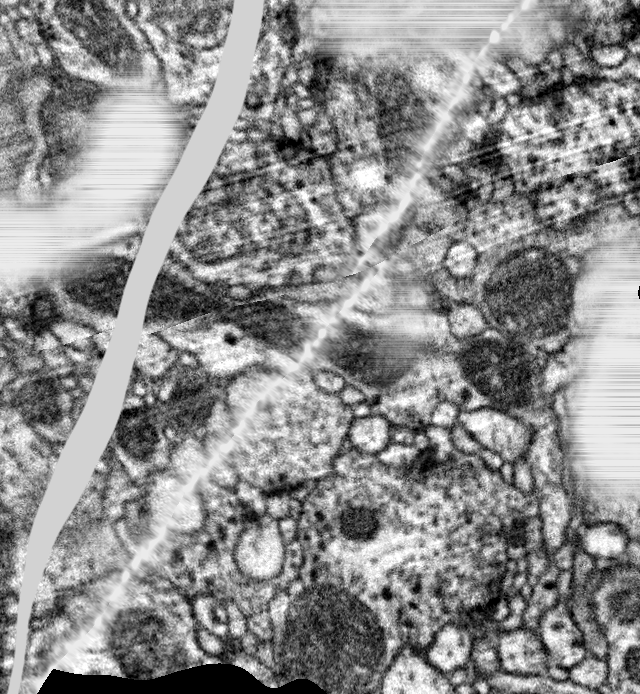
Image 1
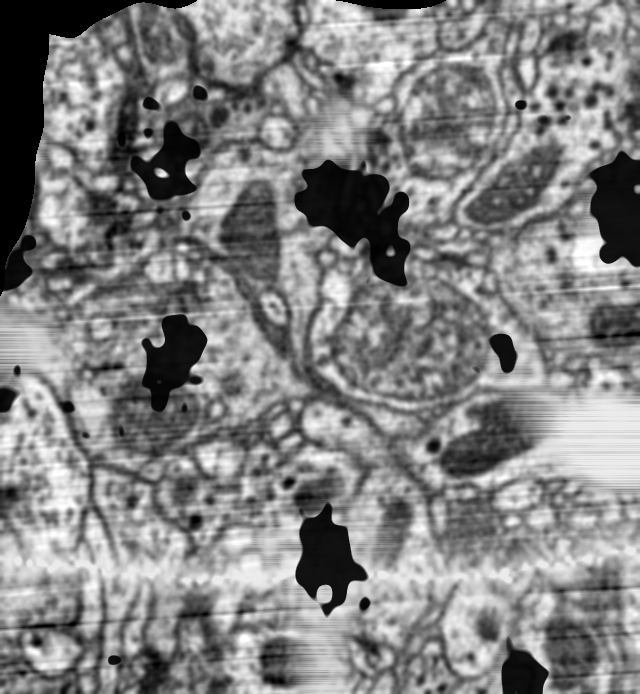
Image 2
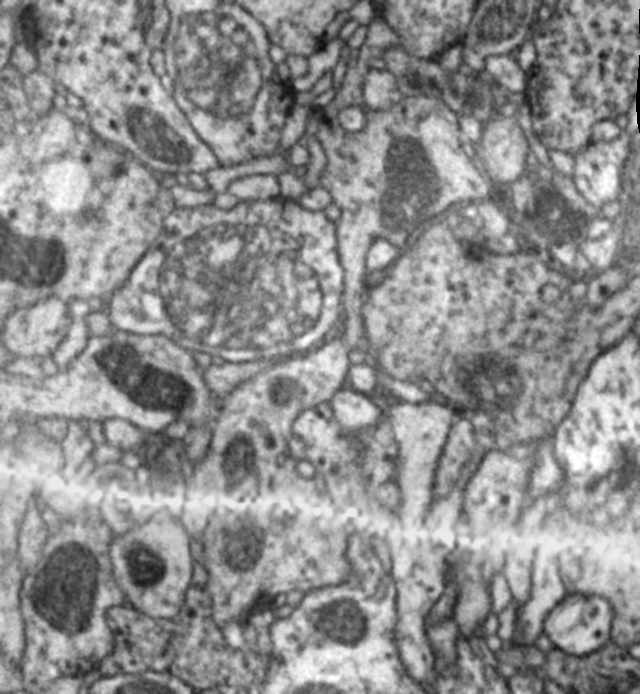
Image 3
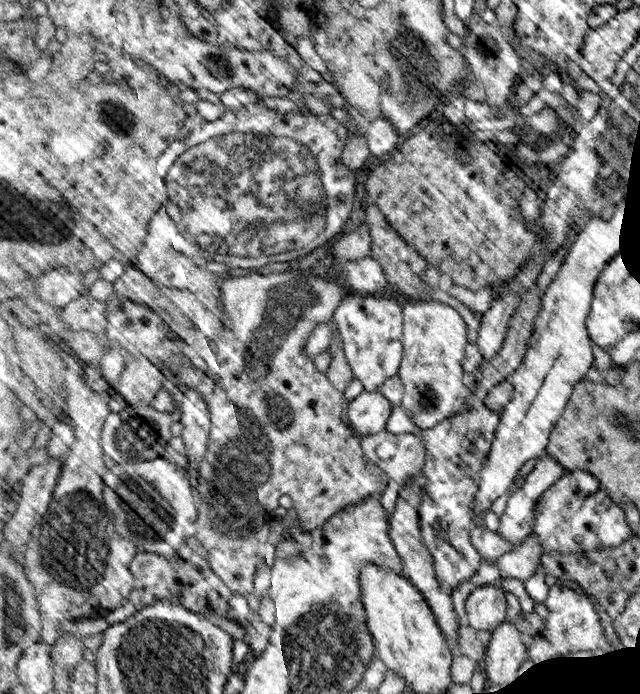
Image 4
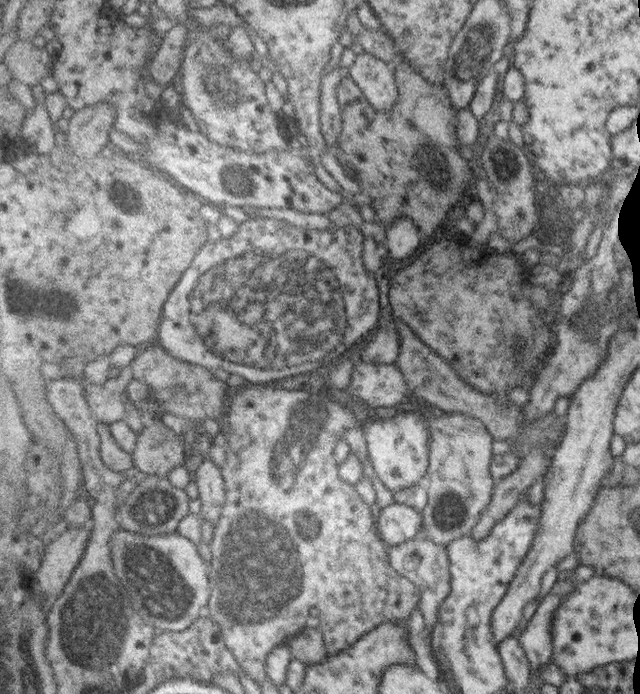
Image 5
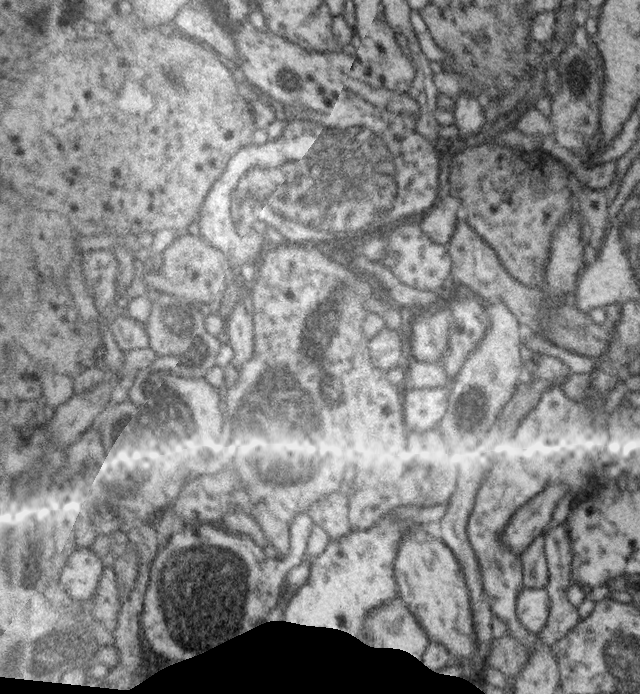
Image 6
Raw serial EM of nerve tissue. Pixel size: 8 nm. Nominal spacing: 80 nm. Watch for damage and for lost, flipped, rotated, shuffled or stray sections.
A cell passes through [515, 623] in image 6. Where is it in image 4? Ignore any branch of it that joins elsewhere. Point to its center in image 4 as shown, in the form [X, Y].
[455, 450]

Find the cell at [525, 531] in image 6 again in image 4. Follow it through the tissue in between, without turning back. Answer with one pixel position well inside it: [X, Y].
[560, 355]

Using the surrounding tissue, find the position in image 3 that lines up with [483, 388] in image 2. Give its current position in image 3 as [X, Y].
[163, 330]

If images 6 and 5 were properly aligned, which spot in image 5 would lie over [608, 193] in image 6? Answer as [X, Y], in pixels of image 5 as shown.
[553, 286]

